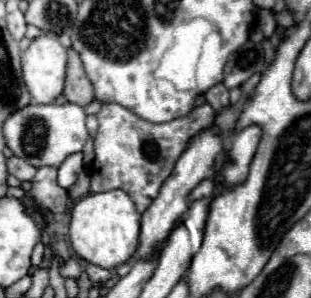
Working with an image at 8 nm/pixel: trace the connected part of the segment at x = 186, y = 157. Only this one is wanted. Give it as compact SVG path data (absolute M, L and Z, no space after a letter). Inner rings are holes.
M212 124L210 128L204 128L202 132L198 132L198 136L194 136L194 140L190 140L190 144L186 146L186 152L182 152L182 156L178 158L178 164L174 166L174 172L170 174L170 178L162 186L162 192L158 194L158 198L154 200L154 204L150 204L150 208L142 214L140 246L138 246L138 252L136 252L134 260L138 260L138 258L150 258L152 252L154 252L154 246L162 244L166 240L166 236L174 228L174 222L188 208L188 200L186 200L188 192L200 180L214 176L214 164L216 164L216 160L218 160L218 156L222 152L224 152L224 136L220 134L220 130L218 130L216 124Z

